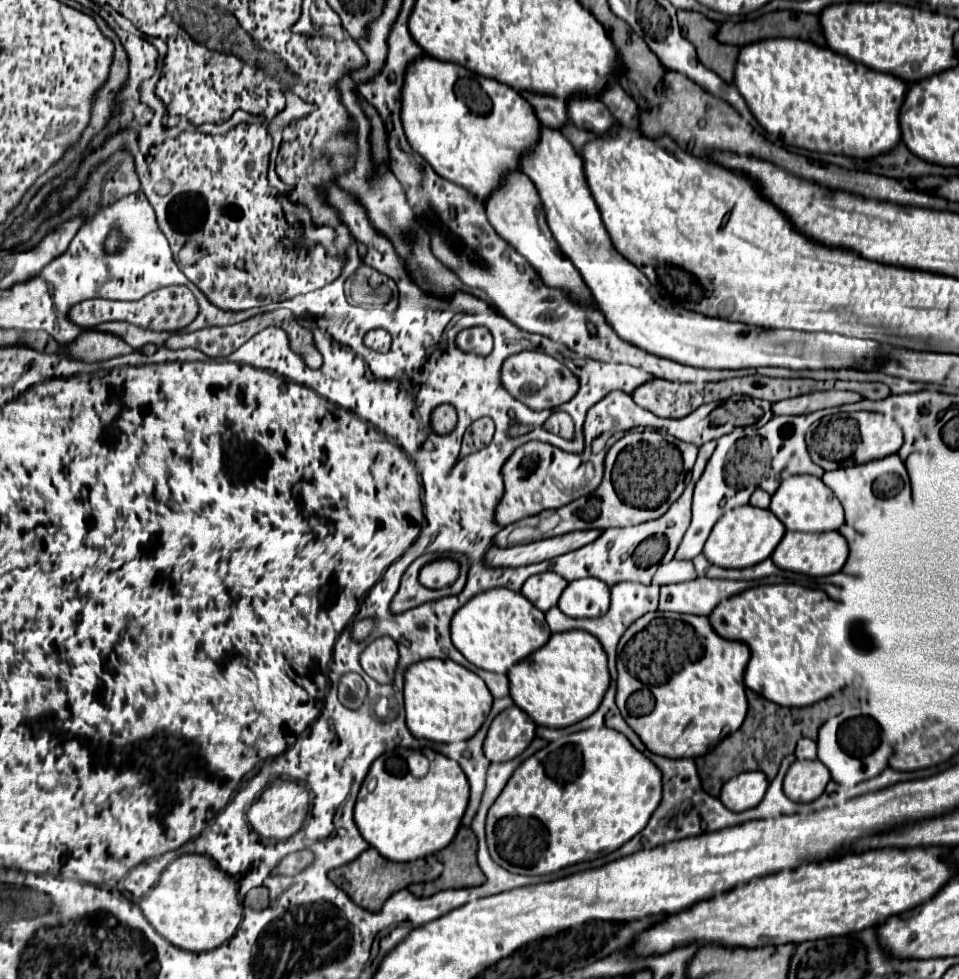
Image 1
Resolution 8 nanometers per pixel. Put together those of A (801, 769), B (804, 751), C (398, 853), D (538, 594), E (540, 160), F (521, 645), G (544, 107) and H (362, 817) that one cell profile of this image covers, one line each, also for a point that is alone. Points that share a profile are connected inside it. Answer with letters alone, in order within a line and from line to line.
A
B
C H
D
E
F
G

